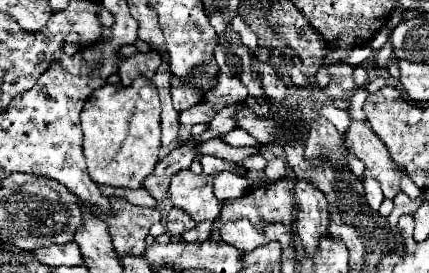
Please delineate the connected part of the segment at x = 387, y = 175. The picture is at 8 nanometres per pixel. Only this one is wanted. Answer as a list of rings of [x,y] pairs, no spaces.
[[[350,119],[350,127],[344,135],[346,149],[364,161],[366,171],[364,175],[374,177],[380,181],[382,193],[388,199],[394,199],[400,191],[400,179],[404,179],[408,173],[404,167],[400,167],[386,147],[386,143],[370,129],[366,121]]]

